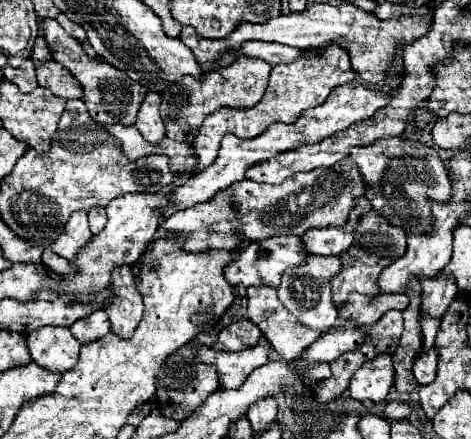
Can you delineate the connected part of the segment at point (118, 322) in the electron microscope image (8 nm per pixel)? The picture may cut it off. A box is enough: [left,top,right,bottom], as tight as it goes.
[106,265,144,339]

